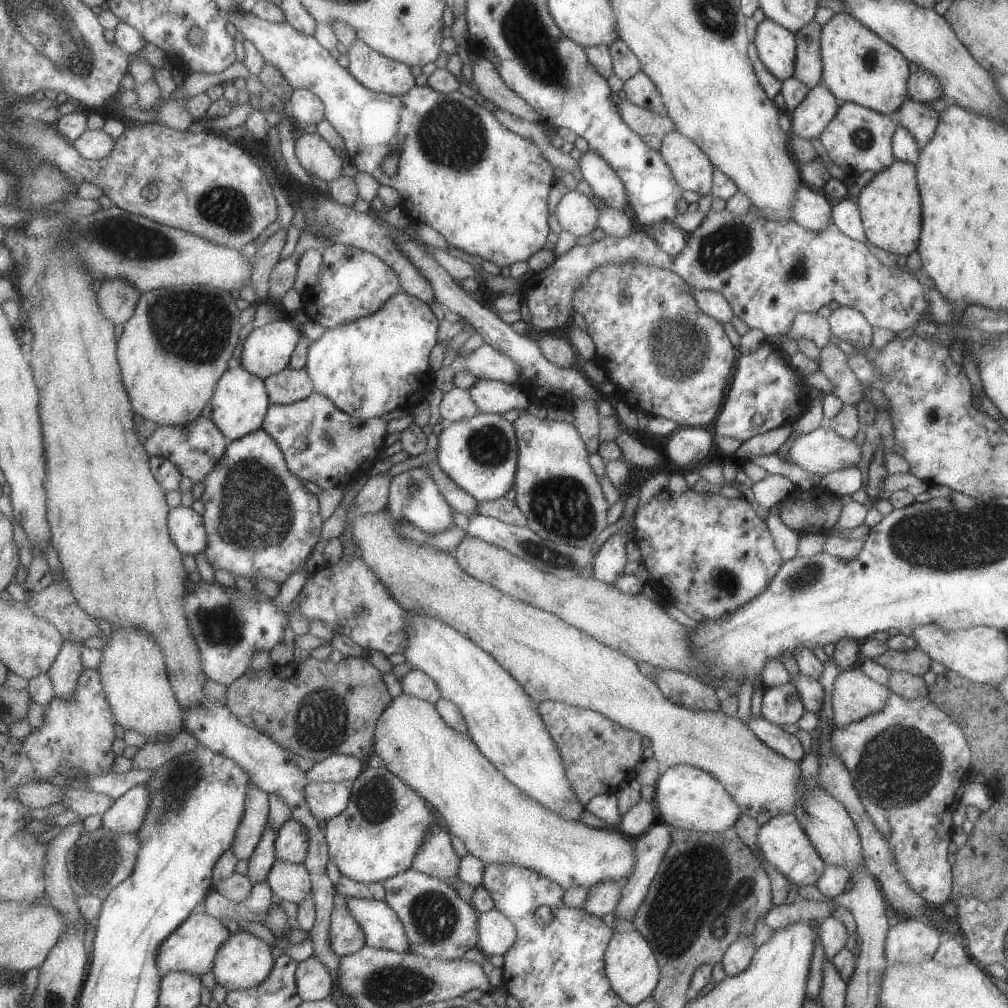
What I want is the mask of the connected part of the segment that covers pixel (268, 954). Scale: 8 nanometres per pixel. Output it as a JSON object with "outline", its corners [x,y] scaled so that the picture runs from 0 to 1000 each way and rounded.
{"outline":[[[237,922],[236,925],[229,927],[227,935],[223,935],[210,964],[217,977],[226,984],[233,984],[233,982],[245,982],[261,976],[267,970],[267,966],[273,962],[274,954],[269,937],[265,937],[261,931],[253,929],[251,925]]]}

